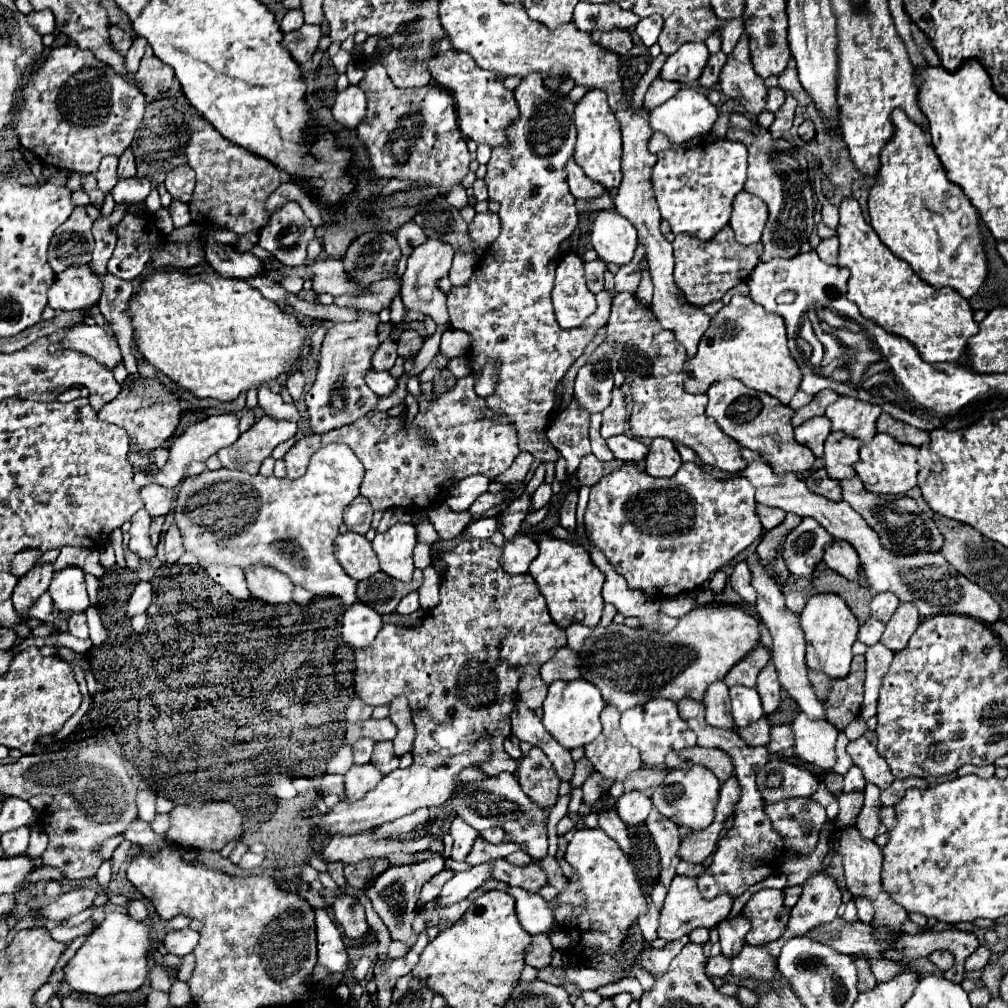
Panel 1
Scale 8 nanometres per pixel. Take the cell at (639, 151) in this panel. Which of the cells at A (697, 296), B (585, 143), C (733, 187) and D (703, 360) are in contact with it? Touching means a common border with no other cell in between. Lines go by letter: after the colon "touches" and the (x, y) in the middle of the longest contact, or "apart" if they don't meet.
A: touches (673, 267)
B: touches (622, 148)
C: touches (652, 189)
D: touches (700, 338)

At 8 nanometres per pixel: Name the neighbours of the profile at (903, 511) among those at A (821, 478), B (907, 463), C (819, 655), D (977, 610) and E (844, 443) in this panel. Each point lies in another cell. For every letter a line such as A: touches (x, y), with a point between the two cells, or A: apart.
A: touches (841, 490)
B: touches (867, 489)
C: apart
D: touches (879, 535)
E: touches (848, 478)

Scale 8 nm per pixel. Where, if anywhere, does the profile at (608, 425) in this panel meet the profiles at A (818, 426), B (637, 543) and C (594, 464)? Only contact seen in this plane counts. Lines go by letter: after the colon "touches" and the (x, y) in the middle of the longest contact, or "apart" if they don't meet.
A: apart
B: apart
C: apart

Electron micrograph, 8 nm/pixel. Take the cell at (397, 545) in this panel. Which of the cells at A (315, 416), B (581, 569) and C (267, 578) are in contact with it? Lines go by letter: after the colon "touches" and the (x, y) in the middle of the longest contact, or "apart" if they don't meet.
A: apart
B: apart
C: apart

